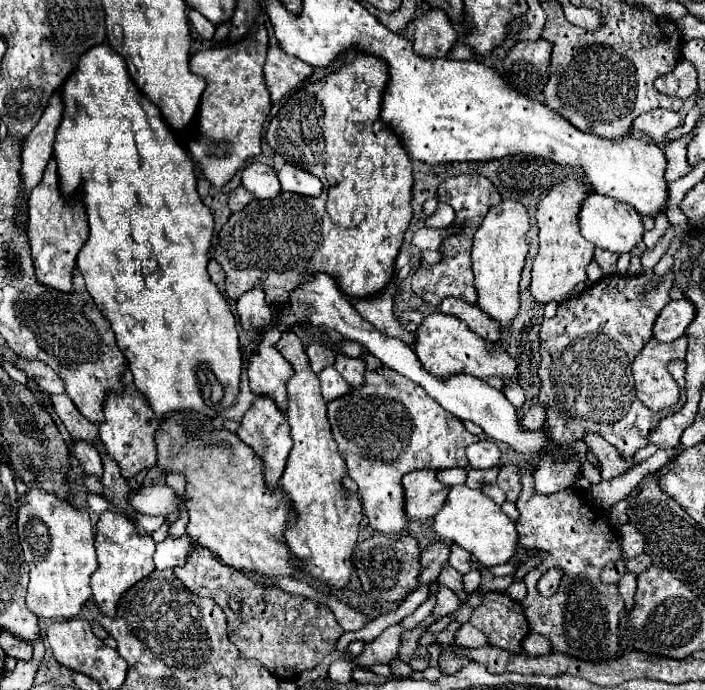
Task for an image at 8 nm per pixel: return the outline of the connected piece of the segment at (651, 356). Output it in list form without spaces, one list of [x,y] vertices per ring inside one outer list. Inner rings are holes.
[[[683,334],[681,338],[673,340],[673,342],[659,342],[659,340],[649,340],[643,348],[643,352],[635,358],[633,362],[633,376],[635,376],[635,388],[637,388],[637,398],[647,404],[647,408],[659,412],[663,408],[669,408],[671,404],[675,404],[675,400],[679,398],[679,388],[675,384],[675,380],[671,378],[671,374],[667,372],[667,364],[673,358],[685,360],[687,351],[687,336]]]

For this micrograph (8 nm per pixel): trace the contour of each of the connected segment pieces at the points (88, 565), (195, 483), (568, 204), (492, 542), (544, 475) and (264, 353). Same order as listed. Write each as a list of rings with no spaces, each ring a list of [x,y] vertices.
[[[29,490],[25,496],[25,504],[19,506],[17,530],[31,578],[25,596],[27,608],[39,618],[75,618],[93,596],[89,578],[97,568],[93,528],[87,510],[63,504],[63,500],[55,500],[55,496],[47,492]]]
[[[169,412],[161,418],[159,430],[155,432],[157,442],[157,468],[165,474],[179,472],[185,476],[185,506],[189,512],[187,534],[203,548],[217,552],[221,560],[237,570],[259,570],[269,578],[293,576],[297,566],[291,562],[291,552],[285,544],[287,522],[295,516],[289,508],[289,500],[281,488],[269,490],[263,480],[261,460],[243,444],[237,434],[229,430],[215,430],[209,416],[199,412]]]
[[[569,176],[549,190],[549,194],[539,202],[537,224],[539,224],[539,254],[533,262],[531,294],[547,304],[549,300],[563,302],[569,298],[571,290],[587,280],[587,264],[593,260],[595,246],[585,240],[579,232],[579,210],[587,198],[589,188],[579,180],[579,176]]]
[[[453,486],[449,490],[445,506],[435,516],[433,530],[439,540],[447,544],[455,542],[469,550],[475,556],[475,560],[479,560],[479,564],[483,564],[485,568],[509,562],[519,550],[515,522],[501,510],[501,506],[497,506],[483,492],[471,490],[467,486]]]
[[[571,452],[571,460],[547,460],[541,458],[537,470],[533,472],[533,490],[539,494],[553,494],[573,486],[579,474],[581,460]]]
[[[267,330],[261,334],[259,348],[251,354],[247,368],[251,392],[255,396],[269,396],[275,400],[277,408],[287,412],[287,382],[293,376],[293,366],[277,352],[275,344],[279,340],[279,330]]]

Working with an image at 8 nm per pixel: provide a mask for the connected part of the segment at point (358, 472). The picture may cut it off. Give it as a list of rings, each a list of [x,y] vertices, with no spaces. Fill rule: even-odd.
[[[381,368],[377,372],[367,372],[367,384],[363,388],[351,388],[347,396],[327,404],[327,416],[331,422],[333,438],[339,444],[339,454],[343,456],[351,480],[359,486],[363,506],[369,518],[369,526],[383,532],[383,534],[401,534],[409,526],[409,518],[403,506],[403,486],[401,478],[411,470],[431,468],[431,470],[445,470],[457,466],[469,466],[465,456],[465,448],[479,438],[465,430],[463,422],[443,410],[423,388],[415,382],[409,382],[405,376],[391,372],[389,368]]]

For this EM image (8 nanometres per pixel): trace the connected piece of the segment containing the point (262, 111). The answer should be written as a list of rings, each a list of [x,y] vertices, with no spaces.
[[[261,26],[253,36],[245,36],[237,44],[215,44],[197,52],[191,58],[189,70],[207,80],[207,88],[201,96],[199,112],[195,116],[195,134],[187,142],[187,150],[199,164],[203,178],[215,186],[225,186],[233,174],[261,152],[263,122],[271,110],[269,92],[263,80],[263,64],[269,38]]]

